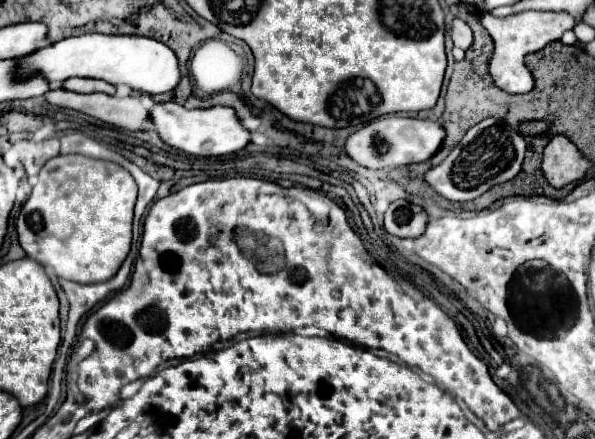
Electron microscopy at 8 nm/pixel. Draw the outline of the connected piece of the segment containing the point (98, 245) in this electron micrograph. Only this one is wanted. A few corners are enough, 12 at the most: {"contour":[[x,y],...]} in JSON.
{"contour":[[57,155],[17,217],[57,277],[107,281],[131,249],[137,187]]}

